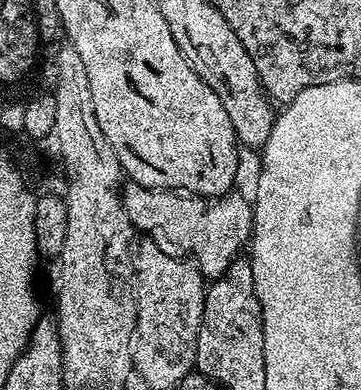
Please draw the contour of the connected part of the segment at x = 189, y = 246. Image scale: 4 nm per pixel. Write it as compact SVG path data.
M128 179L122 185L121 195L125 214L129 214L129 222L152 240L157 247L165 254L178 256L180 258L190 258L195 267L203 273L204 277L214 278L223 276L225 270L234 260L240 259L239 252L248 247L252 231L255 227L255 210L250 199L238 196L238 191L232 190L226 196L217 196L207 199L201 196L184 194L178 190L164 190L161 188L146 188L135 180Z

